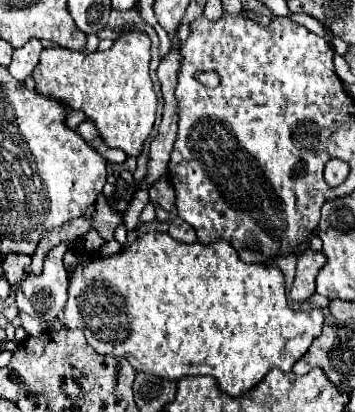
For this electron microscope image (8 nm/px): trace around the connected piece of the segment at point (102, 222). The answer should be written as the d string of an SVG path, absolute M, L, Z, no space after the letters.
M99 198L99 200L95 202L95 212L93 212L93 216L91 216L91 228L97 230L97 234L99 234L105 242L109 242L109 240L113 240L113 230L121 224L119 218L121 218L121 216L119 216L115 210L111 210L111 206L107 204L107 200Z

